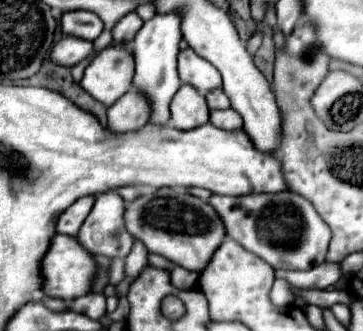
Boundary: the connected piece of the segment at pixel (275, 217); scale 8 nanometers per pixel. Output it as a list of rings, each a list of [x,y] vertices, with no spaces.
[[[280,192],[280,194],[254,194],[254,196],[210,196],[208,204],[218,212],[226,236],[242,244],[248,252],[260,256],[266,260],[272,268],[284,268],[284,270],[310,270],[314,264],[322,264],[328,252],[330,242],[330,228],[324,224],[324,220],[318,216],[314,206],[294,194],[294,192]]]

